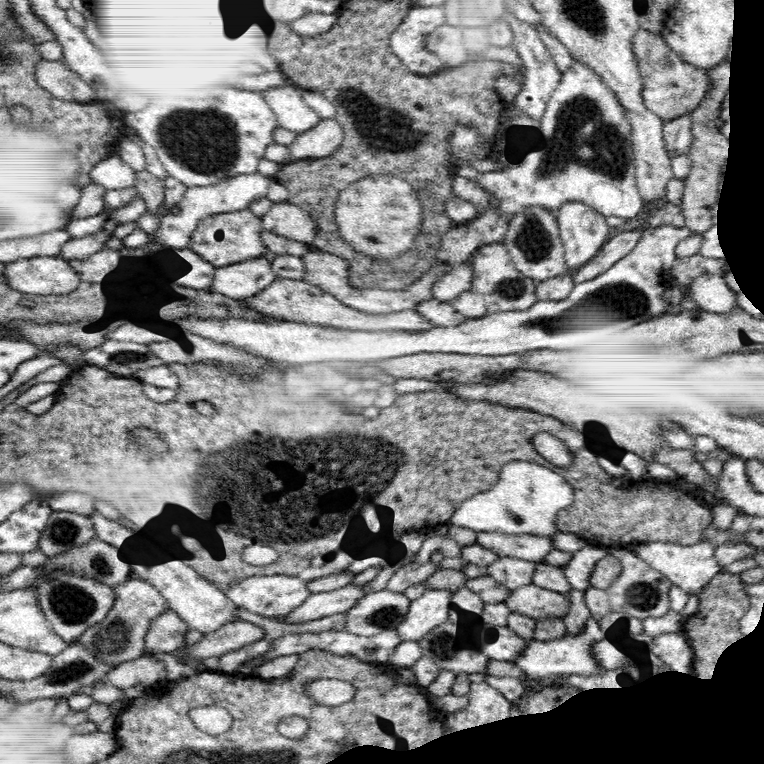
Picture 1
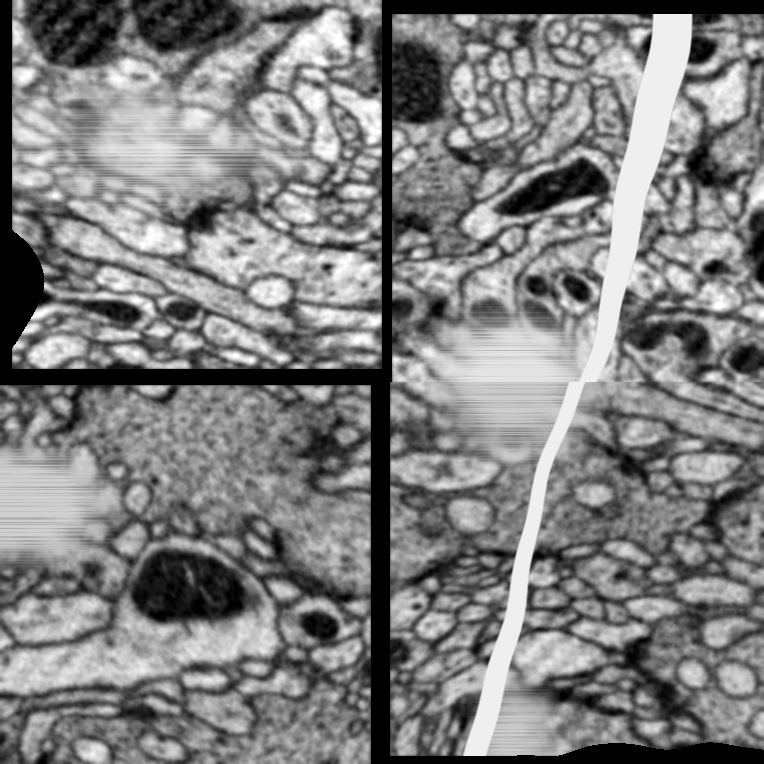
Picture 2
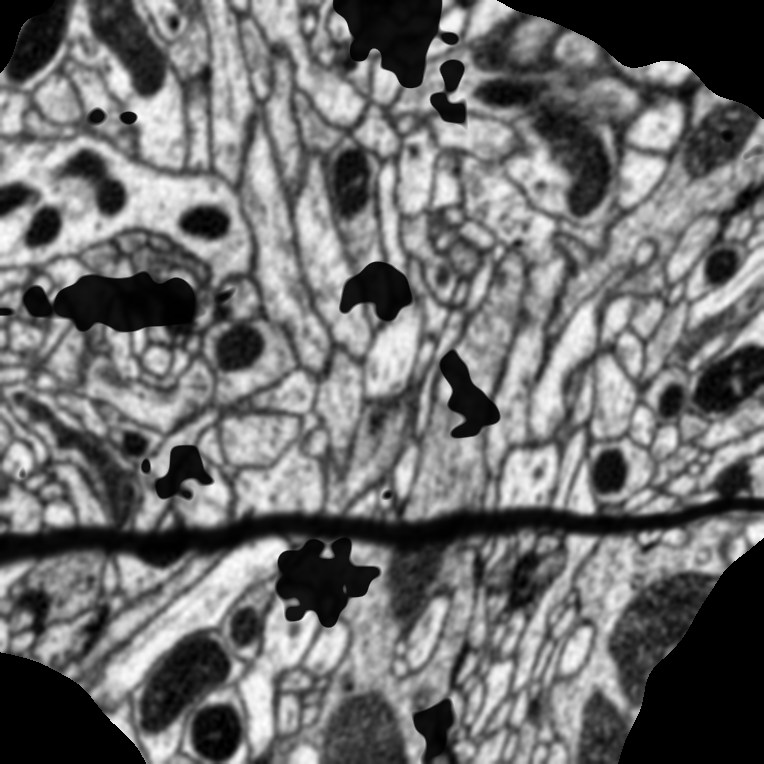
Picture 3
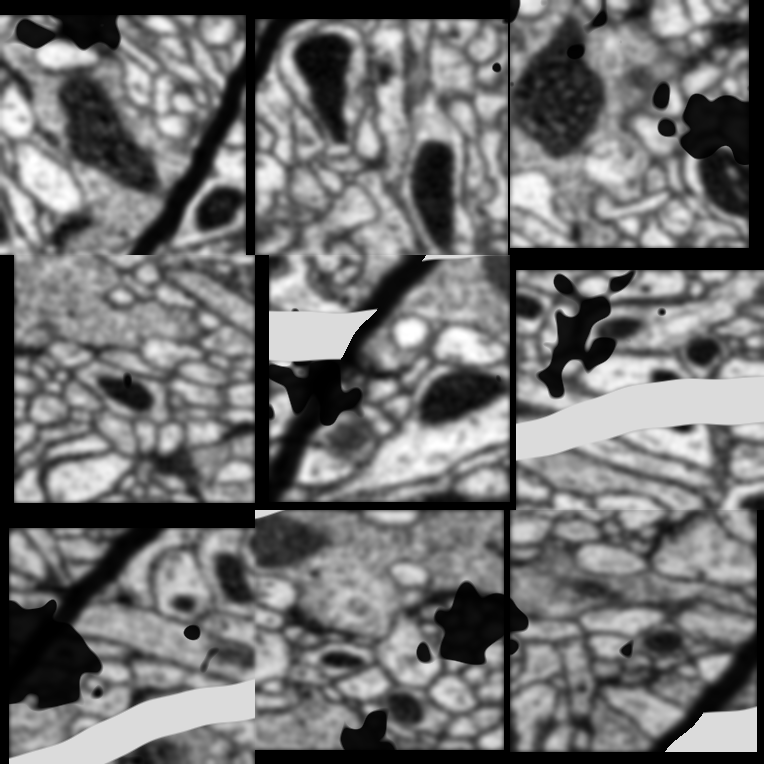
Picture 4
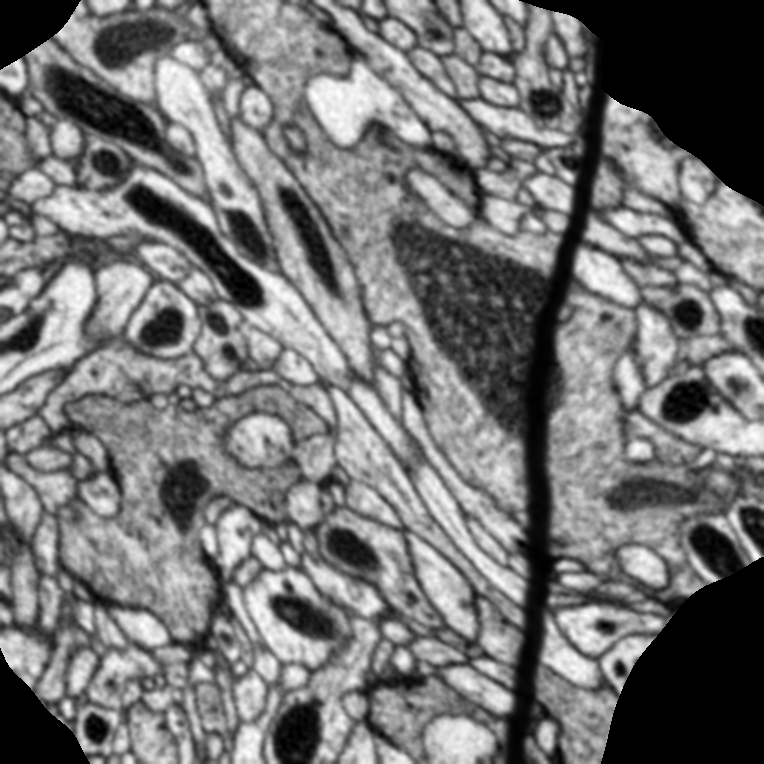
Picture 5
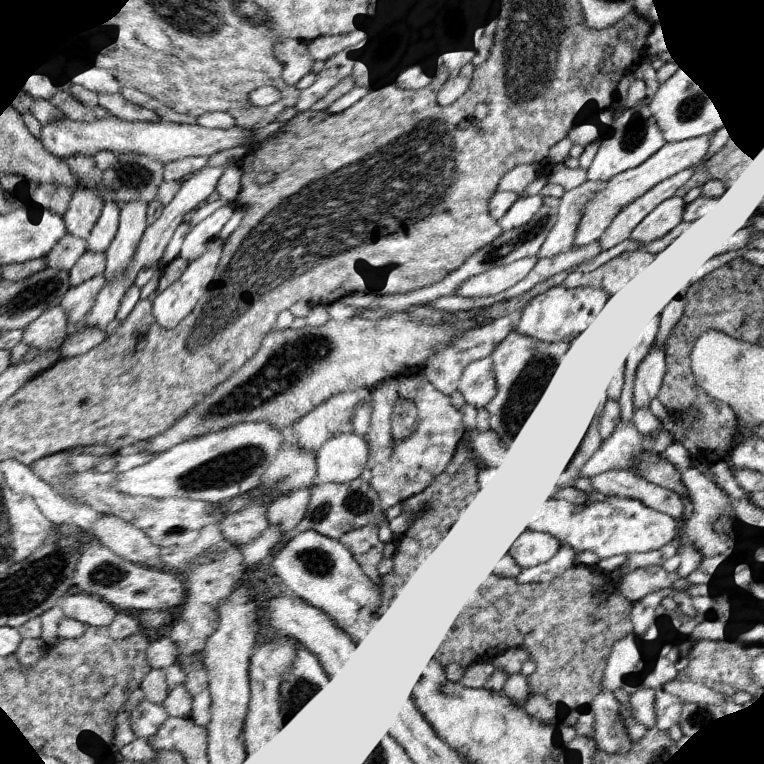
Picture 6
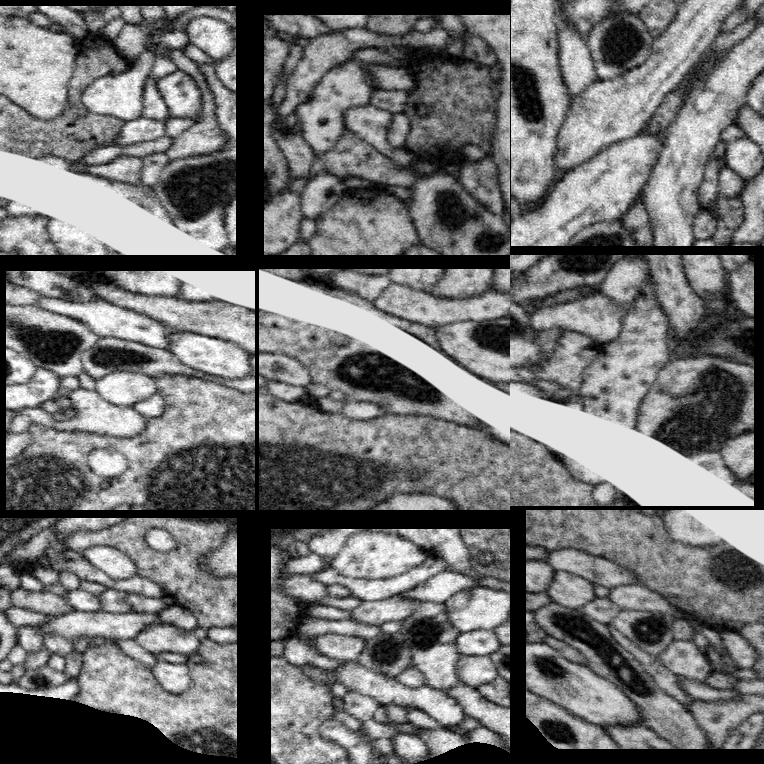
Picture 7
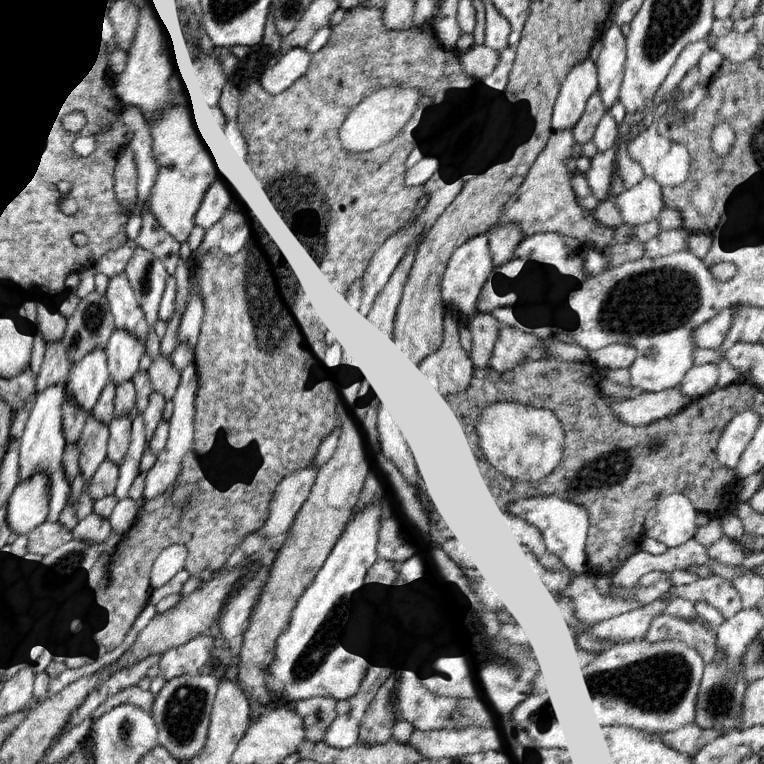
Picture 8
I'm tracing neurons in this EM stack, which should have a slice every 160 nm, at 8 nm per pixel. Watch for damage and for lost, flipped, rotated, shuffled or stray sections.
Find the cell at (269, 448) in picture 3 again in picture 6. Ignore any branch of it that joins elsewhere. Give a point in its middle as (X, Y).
(395, 472)

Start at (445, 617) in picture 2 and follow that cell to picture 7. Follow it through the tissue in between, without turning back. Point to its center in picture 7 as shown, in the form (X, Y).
(544, 671)

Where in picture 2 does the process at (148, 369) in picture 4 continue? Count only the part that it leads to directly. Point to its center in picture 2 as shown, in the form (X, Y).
(623, 549)

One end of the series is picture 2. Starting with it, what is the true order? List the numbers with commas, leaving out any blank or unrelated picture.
2, 4, 8, 1, 5, 6, 7, 3

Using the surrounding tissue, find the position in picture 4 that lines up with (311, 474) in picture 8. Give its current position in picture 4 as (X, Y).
(232, 728)

